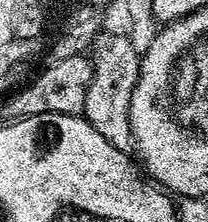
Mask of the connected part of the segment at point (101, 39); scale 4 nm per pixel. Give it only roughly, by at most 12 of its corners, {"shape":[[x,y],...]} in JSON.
{"shape":[[99,35],[82,112],[129,153],[142,57],[129,35]]}

